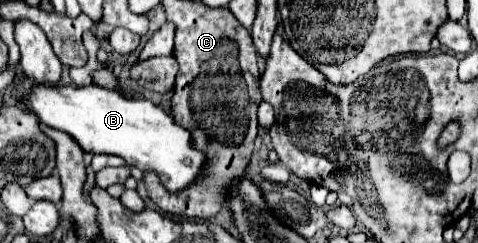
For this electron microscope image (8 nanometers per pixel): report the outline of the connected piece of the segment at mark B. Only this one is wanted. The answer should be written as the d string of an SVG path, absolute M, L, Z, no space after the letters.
M34 84L22 98L20 108L32 112L40 118L42 124L54 130L62 130L70 134L84 152L90 154L114 154L126 160L128 166L136 166L140 170L154 170L158 172L164 188L168 192L178 192L190 186L198 176L204 156L190 146L190 134L182 126L178 126L170 114L166 114L160 106L152 104L144 98L126 98L116 90L100 88L100 86L52 86L52 84Z

